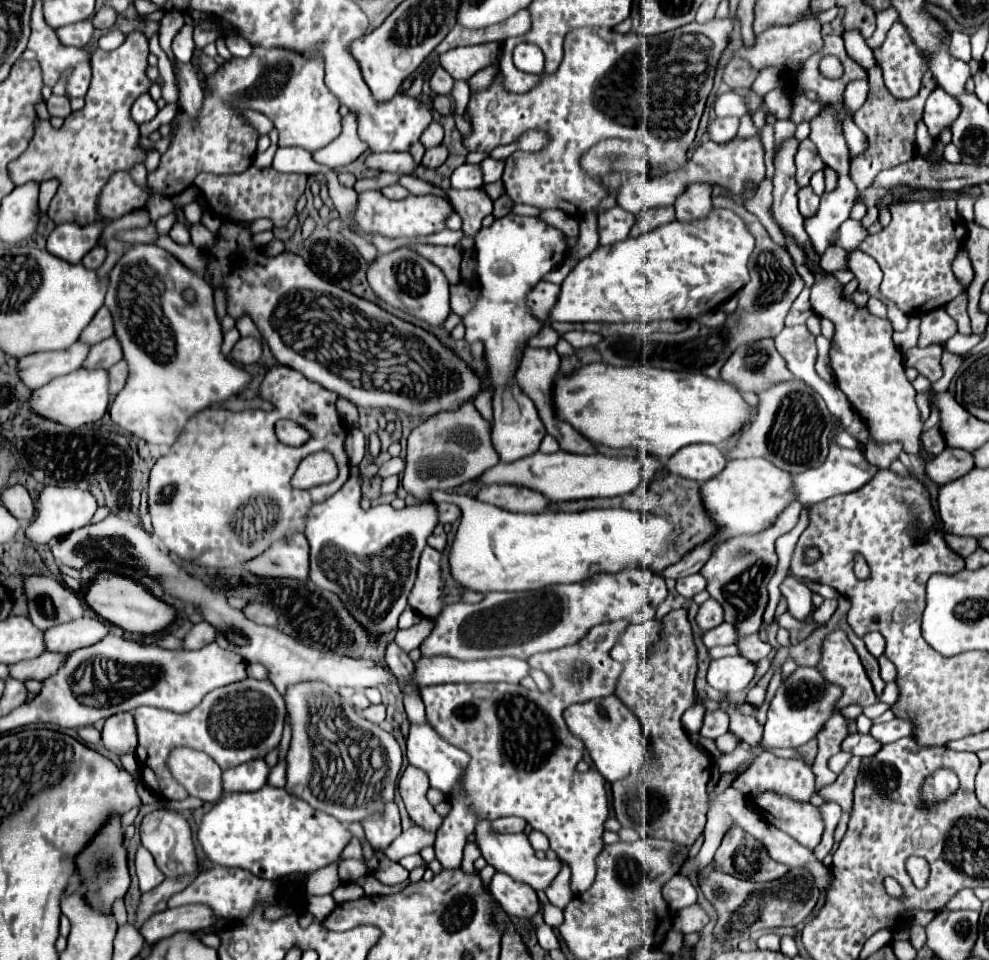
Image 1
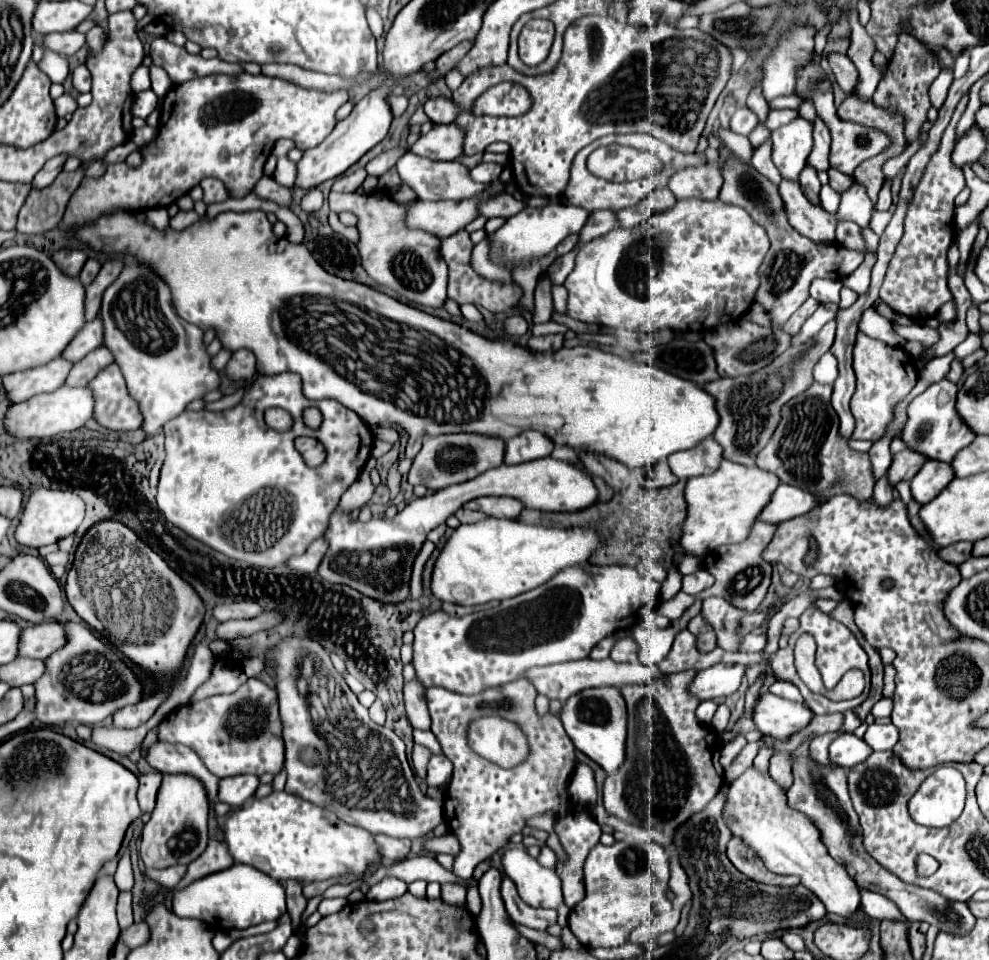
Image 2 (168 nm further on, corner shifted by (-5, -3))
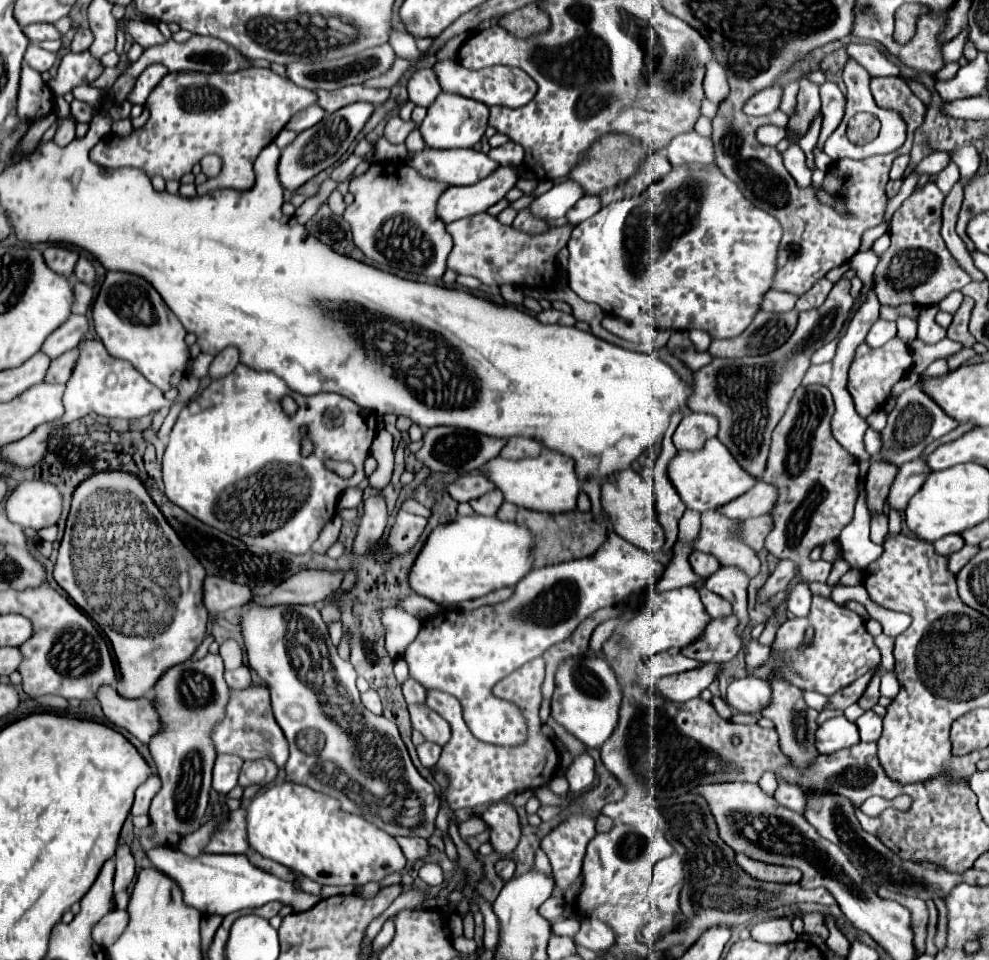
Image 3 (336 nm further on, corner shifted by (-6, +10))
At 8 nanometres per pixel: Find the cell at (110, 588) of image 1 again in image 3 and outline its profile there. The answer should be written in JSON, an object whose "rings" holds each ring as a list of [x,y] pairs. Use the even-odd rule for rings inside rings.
{"rings":[[[95,473],[75,489],[53,577],[109,637],[123,675],[117,683],[121,697],[147,697],[159,677],[173,665],[187,661],[205,637],[209,619],[203,605],[205,569],[163,519],[143,483],[131,473]],[[145,591],[157,595],[159,601],[145,605]]]}

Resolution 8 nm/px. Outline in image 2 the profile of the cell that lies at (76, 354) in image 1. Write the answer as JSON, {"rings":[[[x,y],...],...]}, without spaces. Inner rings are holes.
{"rings":[[[56,358],[44,366],[4,376],[2,384],[4,384],[8,400],[12,404],[18,404],[36,394],[54,392],[56,388],[60,388],[64,384],[70,366],[72,366],[72,362],[66,362],[64,358]]]}

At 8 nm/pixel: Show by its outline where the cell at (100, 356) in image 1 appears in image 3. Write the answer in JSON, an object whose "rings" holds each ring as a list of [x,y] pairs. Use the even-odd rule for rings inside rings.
{"rings":[[[71,349],[61,357],[51,361],[45,381],[47,383],[67,383],[71,377],[71,369],[75,369],[75,359],[79,359],[79,349]]]}

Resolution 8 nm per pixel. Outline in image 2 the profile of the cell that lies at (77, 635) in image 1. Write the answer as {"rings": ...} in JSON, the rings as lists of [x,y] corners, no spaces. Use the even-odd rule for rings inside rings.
{"rings":[[[60,622],[28,626],[28,628],[22,628],[22,634],[20,634],[18,656],[44,660],[54,650],[58,650],[62,642],[66,642],[66,638],[64,638],[64,630]]]}

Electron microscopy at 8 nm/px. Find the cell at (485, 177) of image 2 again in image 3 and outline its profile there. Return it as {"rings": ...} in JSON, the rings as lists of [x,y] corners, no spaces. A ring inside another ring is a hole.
{"rings":[[[509,141],[509,143],[505,143],[505,145],[497,147],[497,149],[491,149],[489,157],[493,161],[497,161],[499,165],[515,165],[515,167],[519,167],[521,159],[523,159],[523,147]]]}

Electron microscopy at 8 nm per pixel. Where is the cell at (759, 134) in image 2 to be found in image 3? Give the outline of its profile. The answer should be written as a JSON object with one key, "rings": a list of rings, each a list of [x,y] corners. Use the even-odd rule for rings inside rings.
{"rings":[[[763,125],[757,129],[755,135],[757,135],[757,141],[763,145],[777,145],[785,137],[785,131],[775,125]]]}

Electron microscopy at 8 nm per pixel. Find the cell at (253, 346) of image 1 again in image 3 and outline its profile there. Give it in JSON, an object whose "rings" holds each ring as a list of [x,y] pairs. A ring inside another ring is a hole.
{"rings":[[[227,347],[223,349],[221,353],[215,355],[211,367],[209,367],[209,375],[213,379],[219,379],[219,377],[225,377],[227,373],[231,373],[239,363],[239,349],[237,347]]]}

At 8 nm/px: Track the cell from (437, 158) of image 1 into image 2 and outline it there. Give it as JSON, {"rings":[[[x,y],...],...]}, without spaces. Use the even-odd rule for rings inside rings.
{"rings":[[[456,122],[434,124],[434,128],[428,134],[422,134],[410,150],[430,160],[456,160],[464,154],[464,138],[466,132]]]}

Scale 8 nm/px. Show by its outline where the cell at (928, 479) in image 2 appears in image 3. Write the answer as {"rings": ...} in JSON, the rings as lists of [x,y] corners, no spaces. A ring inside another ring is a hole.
{"rings":[[[919,457],[919,461],[909,461],[905,463],[893,485],[891,485],[891,493],[889,493],[889,505],[895,509],[905,509],[907,501],[919,491],[919,487],[923,487],[923,481],[931,475],[931,469],[927,467],[925,459]]]}

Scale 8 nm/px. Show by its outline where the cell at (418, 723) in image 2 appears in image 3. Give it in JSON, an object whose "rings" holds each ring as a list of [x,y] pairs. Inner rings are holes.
{"rings":[[[425,703],[409,705],[409,713],[413,729],[421,731],[427,741],[433,741],[437,745],[445,745],[449,741],[451,737],[449,723],[443,717],[439,717],[433,709],[429,709]]]}

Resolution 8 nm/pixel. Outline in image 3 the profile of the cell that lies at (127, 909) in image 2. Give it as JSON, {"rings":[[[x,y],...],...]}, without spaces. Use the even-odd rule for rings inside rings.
{"rings":[[[119,847],[117,849],[117,873],[115,873],[115,893],[119,891],[125,891],[131,881],[135,879],[135,861],[133,861],[133,855],[127,847]]]}

